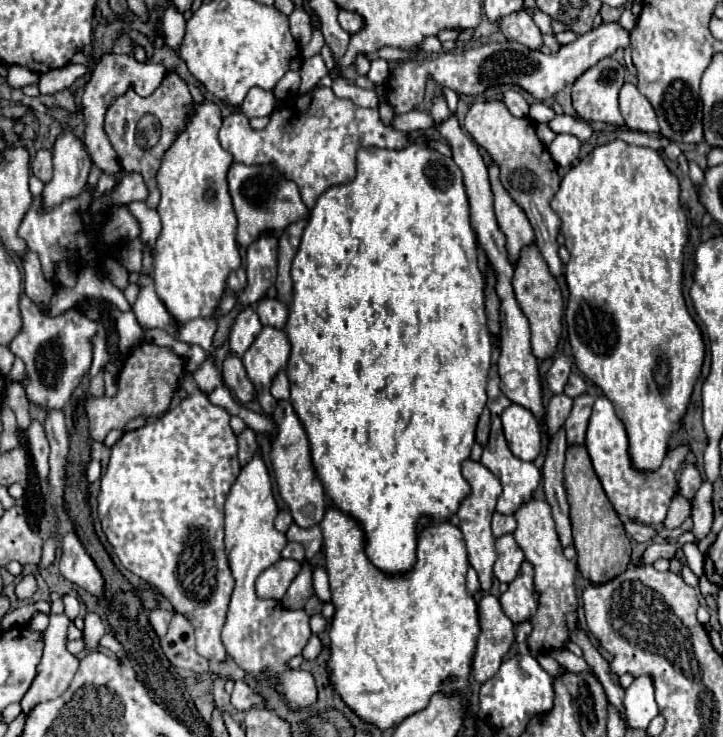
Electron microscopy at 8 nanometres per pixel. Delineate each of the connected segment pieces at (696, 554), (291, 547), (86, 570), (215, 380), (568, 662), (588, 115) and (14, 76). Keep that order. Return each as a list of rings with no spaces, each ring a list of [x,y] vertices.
[[[689,542],[689,544],[683,546],[683,552],[685,552],[685,558],[689,562],[689,568],[697,576],[703,576],[703,554],[701,554],[701,550],[693,542]]]
[[[287,542],[287,546],[283,548],[283,558],[293,558],[297,562],[303,562],[303,556],[305,556],[305,550],[299,542]]]
[[[71,530],[67,536],[63,536],[61,546],[63,546],[63,556],[59,560],[61,576],[65,576],[75,586],[85,588],[87,592],[97,596],[99,602],[103,604],[103,576],[97,570],[91,556],[85,552],[77,534]]]
[[[213,358],[205,360],[203,366],[199,368],[199,372],[195,372],[193,376],[195,376],[195,382],[199,384],[199,388],[201,388],[203,392],[211,392],[213,388],[221,386],[221,378],[219,378],[219,372],[217,372],[217,368],[215,368]]]
[[[565,648],[563,650],[553,650],[551,656],[569,672],[589,672],[589,674],[593,674],[593,670],[589,668],[589,664],[583,658],[575,656],[573,652],[569,652]]]
[[[603,58],[573,82],[573,108],[585,122],[603,122],[623,126],[623,116],[617,106],[617,94],[623,86],[625,68],[615,58]]]
[[[11,66],[9,74],[7,74],[7,84],[11,88],[23,88],[27,84],[37,84],[39,82],[39,76],[27,68],[21,68],[21,66]]]

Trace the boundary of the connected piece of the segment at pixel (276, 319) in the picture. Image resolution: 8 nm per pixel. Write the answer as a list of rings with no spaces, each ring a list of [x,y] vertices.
[[[263,298],[257,304],[257,314],[263,326],[273,326],[273,328],[285,328],[287,322],[287,306],[277,300],[277,298]]]

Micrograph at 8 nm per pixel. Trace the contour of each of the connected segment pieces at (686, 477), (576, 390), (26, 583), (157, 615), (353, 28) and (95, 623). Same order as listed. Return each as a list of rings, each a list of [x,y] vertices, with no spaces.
[[[689,464],[689,466],[683,470],[681,478],[679,478],[679,494],[685,496],[685,498],[691,502],[691,500],[695,498],[695,492],[699,490],[701,482],[703,482],[703,480],[701,480],[699,472],[695,470],[695,466]]]
[[[571,374],[569,376],[569,382],[565,384],[565,390],[563,390],[569,398],[575,398],[575,396],[581,396],[587,392],[587,384],[585,380],[579,376],[579,374]]]
[[[33,576],[23,578],[23,580],[17,584],[17,588],[15,588],[15,592],[17,592],[19,598],[29,598],[29,596],[35,594],[35,590],[37,590],[37,582],[35,582]]]
[[[157,608],[149,614],[149,622],[151,622],[151,626],[159,638],[163,638],[167,634],[167,626],[169,626],[171,618],[173,618],[173,612],[161,610],[161,608]]]
[[[341,10],[341,12],[339,12],[339,24],[341,24],[341,28],[343,28],[345,32],[355,34],[355,32],[359,32],[359,30],[363,28],[363,18],[361,18],[359,14],[355,14],[355,12]]]
[[[87,610],[87,614],[85,614],[85,630],[83,630],[83,634],[85,634],[87,648],[99,646],[99,640],[101,640],[101,636],[105,634],[105,624],[103,624],[101,618],[99,618],[95,612],[91,612],[91,610]]]

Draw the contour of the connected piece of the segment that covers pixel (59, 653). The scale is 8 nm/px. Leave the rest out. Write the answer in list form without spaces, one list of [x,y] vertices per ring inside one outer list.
[[[49,614],[49,628],[43,632],[43,642],[45,642],[45,650],[43,650],[43,658],[37,666],[37,676],[31,684],[31,688],[27,690],[27,694],[23,696],[21,700],[21,706],[23,706],[23,714],[29,714],[33,710],[35,704],[39,702],[47,702],[47,700],[53,700],[57,696],[61,696],[69,682],[73,680],[77,668],[79,668],[79,660],[67,652],[65,644],[67,644],[67,626],[69,626],[69,618],[65,614]]]

